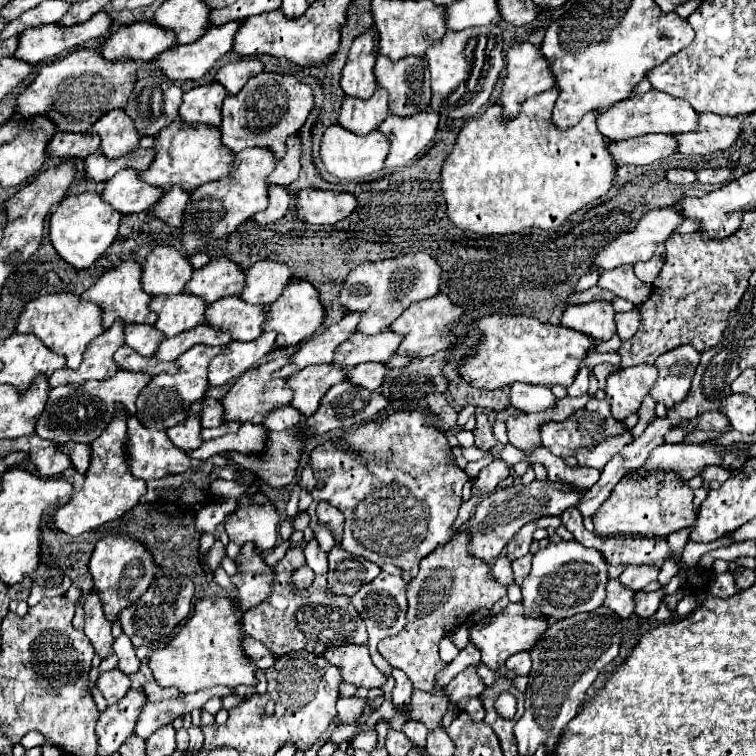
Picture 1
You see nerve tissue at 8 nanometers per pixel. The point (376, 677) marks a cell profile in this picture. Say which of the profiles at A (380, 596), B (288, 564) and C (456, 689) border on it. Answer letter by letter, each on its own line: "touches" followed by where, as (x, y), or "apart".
A: touches (373, 662)
B: touches (342, 644)
C: apart

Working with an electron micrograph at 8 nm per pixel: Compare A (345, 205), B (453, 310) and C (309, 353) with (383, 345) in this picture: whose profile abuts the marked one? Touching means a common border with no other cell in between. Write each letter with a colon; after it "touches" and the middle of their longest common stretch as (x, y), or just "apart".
A: apart
B: touches (401, 341)
C: touches (342, 344)

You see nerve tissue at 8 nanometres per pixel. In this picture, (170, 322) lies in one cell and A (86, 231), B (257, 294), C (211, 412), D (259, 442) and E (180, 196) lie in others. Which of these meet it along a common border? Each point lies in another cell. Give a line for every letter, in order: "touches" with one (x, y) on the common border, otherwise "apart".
A: apart
B: apart
C: apart
D: apart
E: apart

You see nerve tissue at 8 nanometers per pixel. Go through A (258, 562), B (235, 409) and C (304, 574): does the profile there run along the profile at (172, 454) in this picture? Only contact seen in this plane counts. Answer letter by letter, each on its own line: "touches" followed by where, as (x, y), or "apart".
A: apart
B: apart
C: apart

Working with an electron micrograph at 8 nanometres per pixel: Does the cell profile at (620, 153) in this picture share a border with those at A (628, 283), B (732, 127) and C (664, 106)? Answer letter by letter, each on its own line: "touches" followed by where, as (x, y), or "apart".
A: apart
B: touches (677, 142)
C: touches (643, 134)

